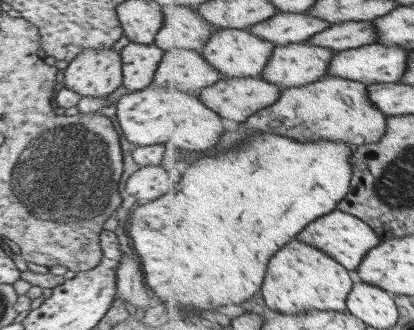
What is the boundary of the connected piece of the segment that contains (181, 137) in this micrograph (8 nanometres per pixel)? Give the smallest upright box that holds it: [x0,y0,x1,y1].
[116,85,223,151]

